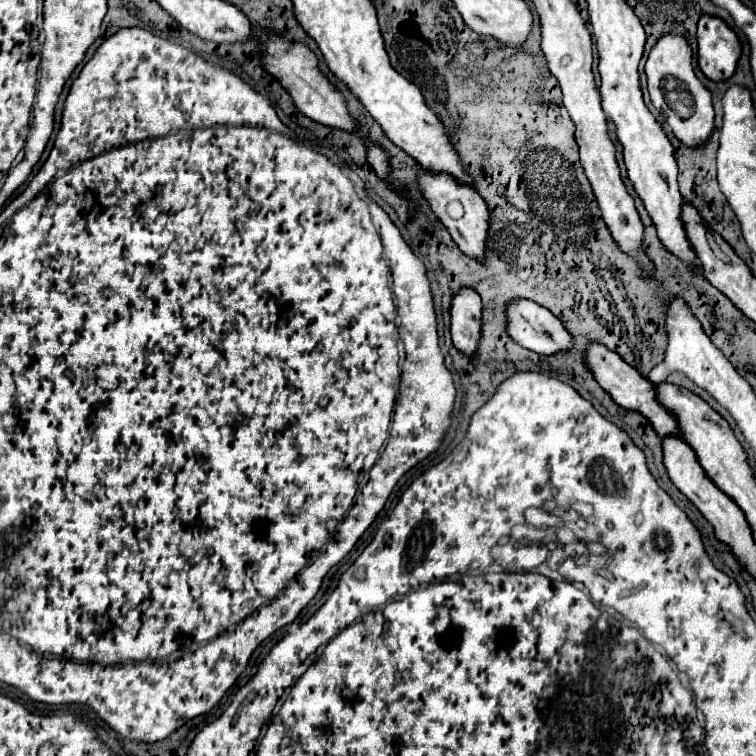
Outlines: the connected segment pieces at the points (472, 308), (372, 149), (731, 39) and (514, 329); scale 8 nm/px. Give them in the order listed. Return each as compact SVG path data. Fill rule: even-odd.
M460 287L450 301L450 331L454 345L466 353L474 355L480 337L480 295L472 287Z
M372 143L368 145L368 161L376 169L378 175L386 175L388 173L388 157L386 157L386 153L380 147L372 145Z
M704 13L698 19L698 65L702 73L712 81L724 81L732 77L738 57L740 43L736 33L714 15Z
M512 299L506 305L506 333L518 345L540 355L566 351L572 339L548 309L528 299Z

